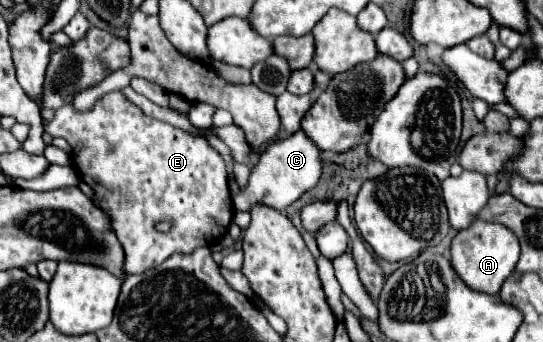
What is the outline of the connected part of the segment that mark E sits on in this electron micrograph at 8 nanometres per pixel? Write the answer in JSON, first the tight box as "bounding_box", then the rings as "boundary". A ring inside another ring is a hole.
{"bounding_box":[44,92,234,274],"boundary":[[[110,92],[94,104],[90,112],[76,112],[70,104],[58,108],[54,118],[46,124],[44,132],[52,138],[64,138],[72,146],[72,164],[80,178],[92,188],[96,206],[106,212],[116,238],[124,248],[124,272],[142,274],[174,254],[192,254],[200,246],[210,246],[214,240],[228,232],[234,216],[234,206],[228,190],[226,164],[220,154],[208,146],[202,136],[194,136],[168,122],[142,114],[142,110],[130,104],[120,92]],[[172,220],[174,228],[168,234],[160,234],[160,246],[156,246],[154,222]]]}

